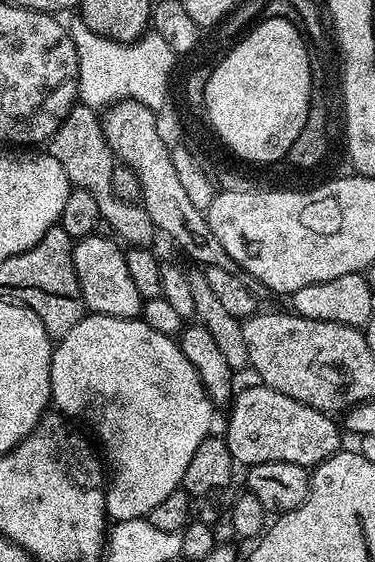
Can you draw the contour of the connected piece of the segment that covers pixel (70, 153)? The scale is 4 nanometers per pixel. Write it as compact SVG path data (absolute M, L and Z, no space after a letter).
M71 107L62 125L53 133L46 150L56 158L58 165L62 165L73 188L86 189L94 196L94 201L98 201L100 218L106 221L106 225L110 225L113 236L121 244L151 248L152 242L158 239L158 232L154 221L150 221L150 213L146 213L140 203L122 201L122 197L114 193L114 169L118 166L118 160L102 133L100 120L101 116L91 107Z

